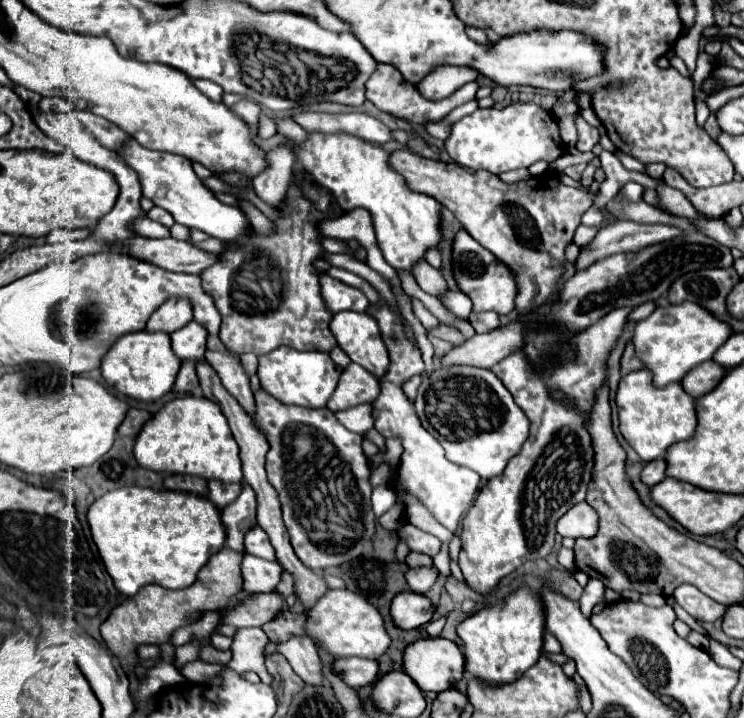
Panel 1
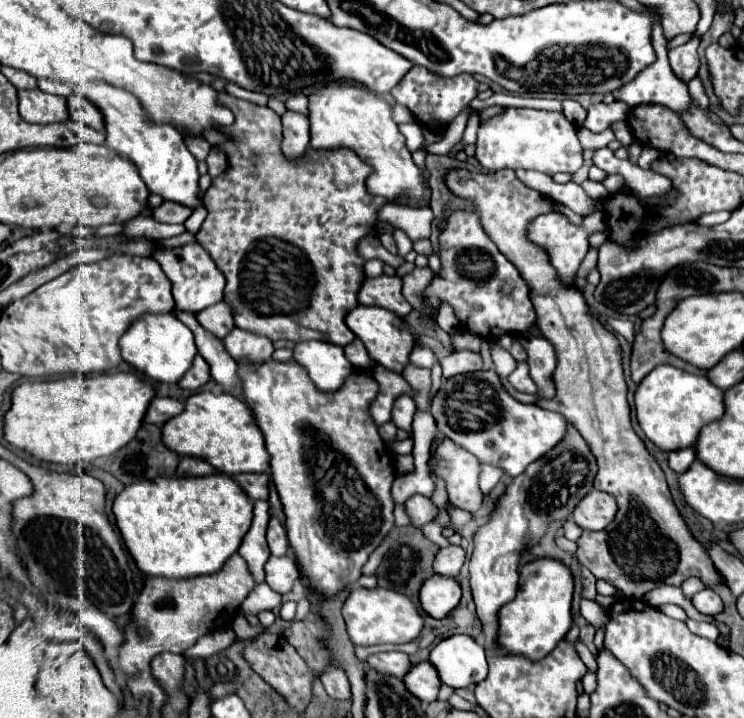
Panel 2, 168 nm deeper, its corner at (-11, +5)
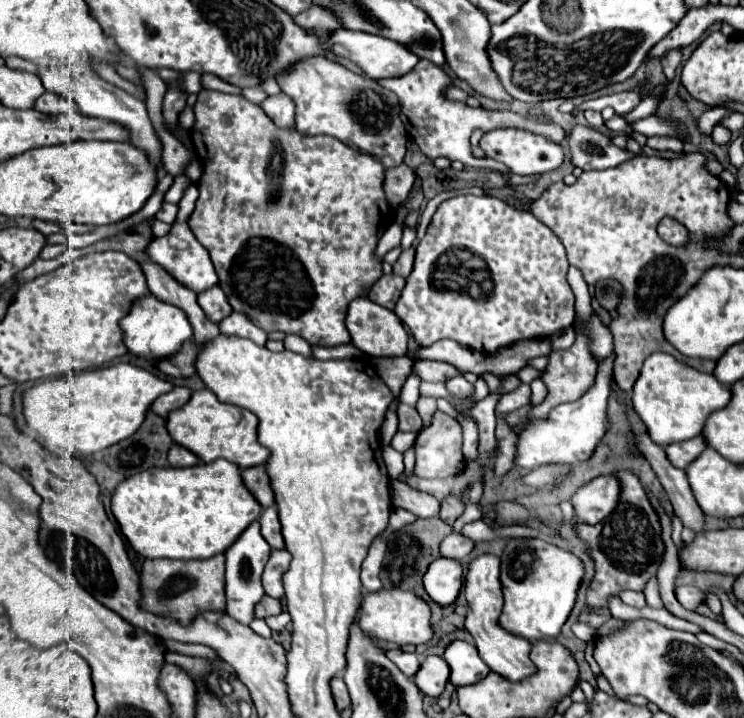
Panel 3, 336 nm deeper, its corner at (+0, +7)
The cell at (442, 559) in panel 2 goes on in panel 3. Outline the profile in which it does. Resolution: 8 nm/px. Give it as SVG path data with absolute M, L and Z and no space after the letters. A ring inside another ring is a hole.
M452 533L442 541L440 551L442 551L442 557L454 557L454 559L462 561L464 557L468 557L472 553L474 545L476 543L468 537L464 537L462 533Z

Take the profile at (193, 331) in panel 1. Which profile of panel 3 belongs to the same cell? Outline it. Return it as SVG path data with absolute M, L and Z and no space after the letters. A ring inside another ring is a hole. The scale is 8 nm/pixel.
M218 285L200 293L198 303L204 309L204 313L210 317L210 321L214 321L214 323L220 323L224 317L228 317L232 313L232 307L228 305L228 299L224 297L224 291Z

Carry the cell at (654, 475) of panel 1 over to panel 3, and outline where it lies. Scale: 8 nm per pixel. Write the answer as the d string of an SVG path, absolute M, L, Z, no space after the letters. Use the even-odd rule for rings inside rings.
M702 435L690 439L690 441L682 441L682 443L672 443L666 447L666 455L670 459L670 463L678 469L686 469L692 459L696 459L704 449L706 449L706 441Z

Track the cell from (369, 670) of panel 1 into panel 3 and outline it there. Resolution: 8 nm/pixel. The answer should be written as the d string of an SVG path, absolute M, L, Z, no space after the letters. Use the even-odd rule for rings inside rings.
M394 649L388 651L388 659L406 675L406 677L414 677L416 669L420 669L420 659L416 653L406 653L402 649Z

